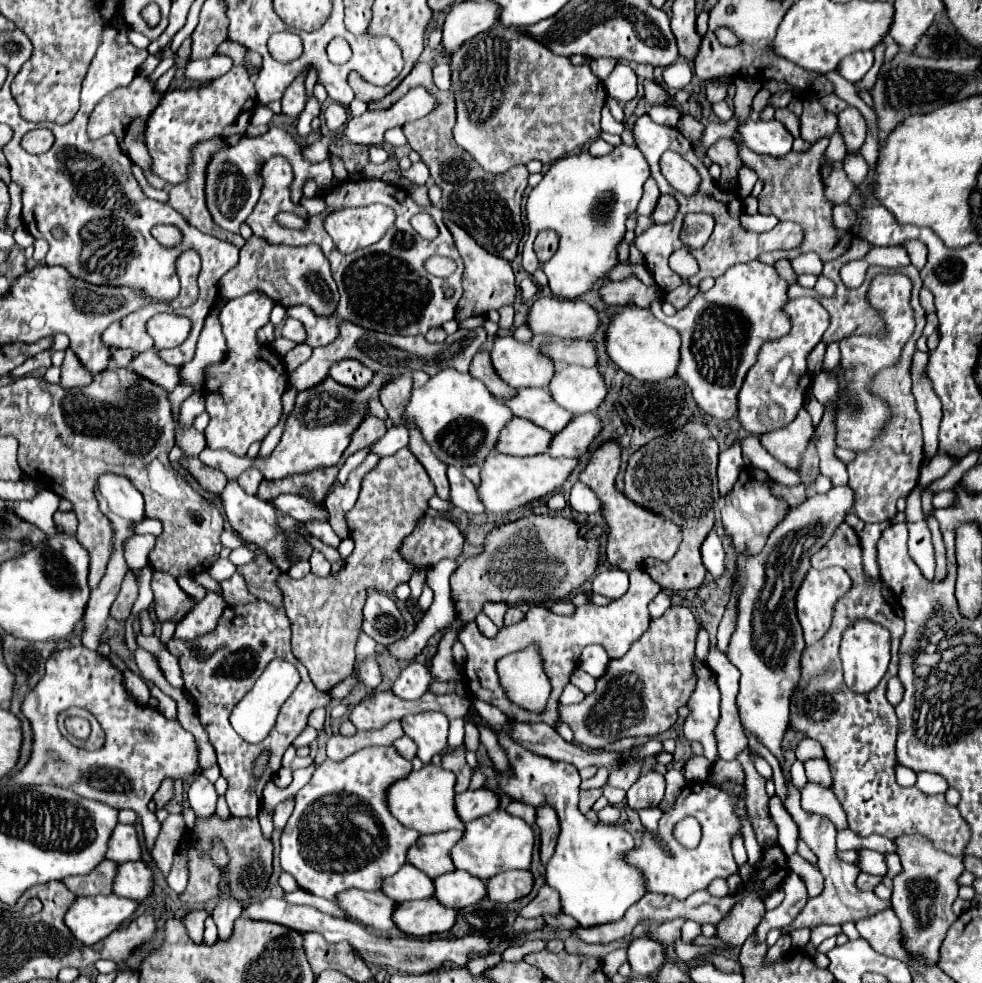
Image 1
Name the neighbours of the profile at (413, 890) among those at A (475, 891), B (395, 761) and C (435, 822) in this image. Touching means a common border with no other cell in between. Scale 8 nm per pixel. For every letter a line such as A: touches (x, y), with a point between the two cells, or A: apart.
A: touches (434, 887)
B: touches (393, 874)
C: apart

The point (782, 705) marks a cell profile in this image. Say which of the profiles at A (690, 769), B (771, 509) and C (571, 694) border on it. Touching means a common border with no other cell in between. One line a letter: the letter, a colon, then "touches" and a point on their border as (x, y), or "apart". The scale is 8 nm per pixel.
A: apart
B: touches (767, 538)
C: apart

